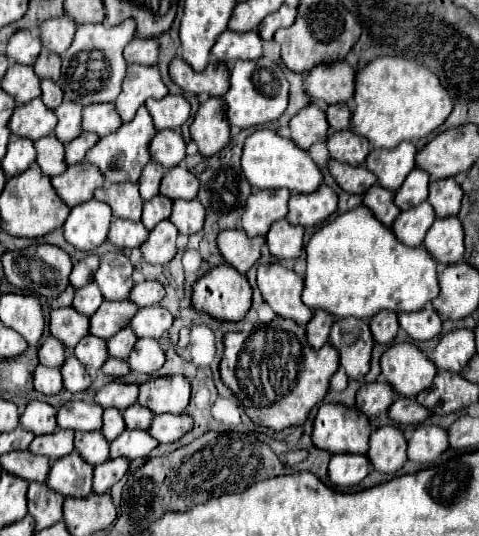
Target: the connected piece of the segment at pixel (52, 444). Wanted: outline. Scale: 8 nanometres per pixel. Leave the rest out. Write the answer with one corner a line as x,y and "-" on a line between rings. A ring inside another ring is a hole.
59,429
57,433
35,437
29,445
29,451
33,455
45,455
51,461
61,459
61,457
73,453
73,433
61,433
61,429

